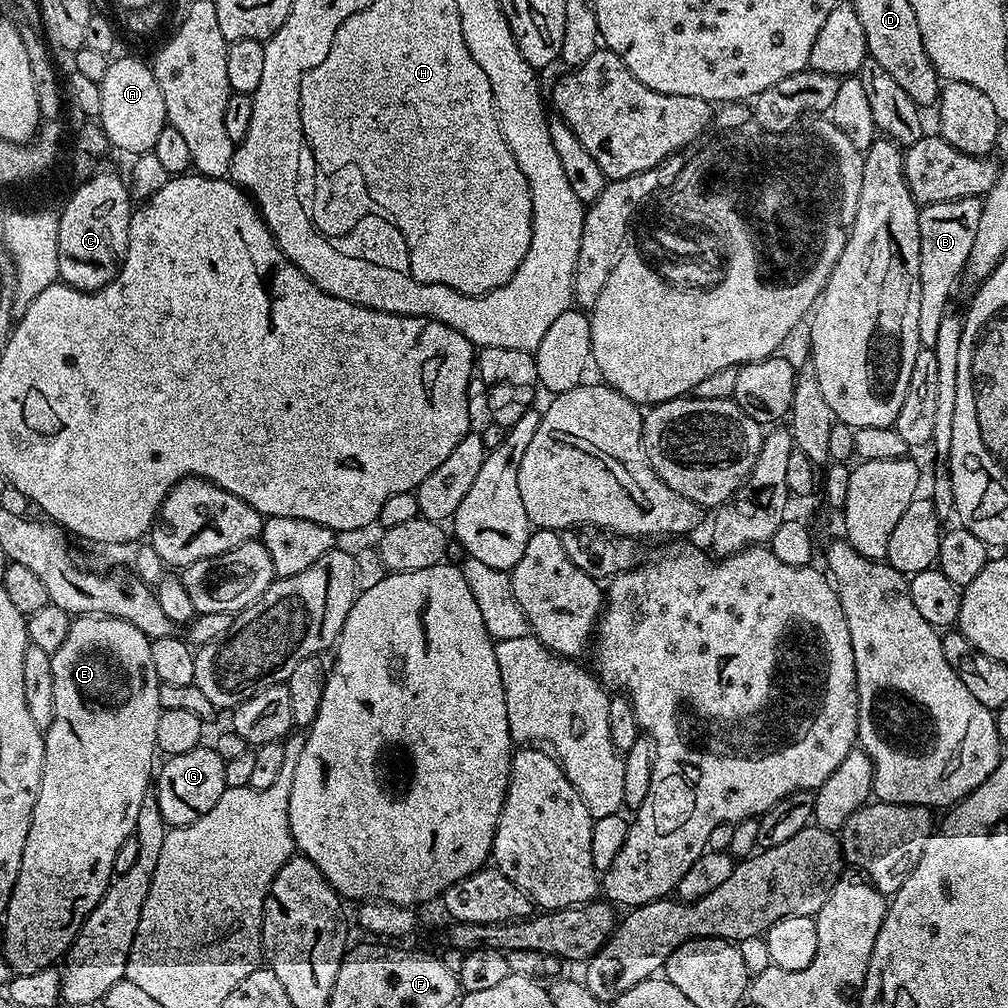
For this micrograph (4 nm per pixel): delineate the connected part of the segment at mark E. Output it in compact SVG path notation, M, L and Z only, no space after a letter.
M80 614L73 619L72 625L70 626L70 634L66 634L66 642L62 642L62 646L58 646L58 650L52 653L52 669L54 670L54 722L50 722L47 732L44 733L44 749L46 750L46 758L44 759L44 769L42 770L42 786L38 790L38 802L34 802L34 814L32 815L32 821L30 822L30 834L26 834L26 846L22 850L22 866L18 870L18 878L14 882L14 890L10 894L10 902L2 914L2 920L4 920L4 944L2 944L2 951L4 951L6 958L8 959L9 969L11 969L11 971L17 976L21 976L22 974L34 974L43 968L51 968L65 955L65 953L67 953L68 948L72 945L72 939L75 938L78 934L78 930L82 926L82 922L90 914L90 910L94 910L94 906L98 906L98 902L102 899L104 892L114 879L112 867L114 866L114 854L118 854L118 846L122 846L122 842L126 842L126 838L133 835L136 831L136 823L138 822L138 806L142 806L142 798L149 791L150 781L154 776L152 755L157 755L158 752L156 747L156 727L158 726L158 718L162 711L160 706L161 683L156 679L156 675L154 674L154 662L150 662L151 645L152 641L149 636L142 634L142 630L138 630L138 626L130 626L130 622L126 622L122 618Z

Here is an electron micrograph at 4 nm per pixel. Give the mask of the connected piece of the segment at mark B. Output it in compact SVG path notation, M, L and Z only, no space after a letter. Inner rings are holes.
M958 198L950 202L925 204L920 208L920 293L918 294L918 338L926 348L935 348L938 325L949 311L948 299L964 274L964 267L978 234L978 218L982 218L983 199Z

